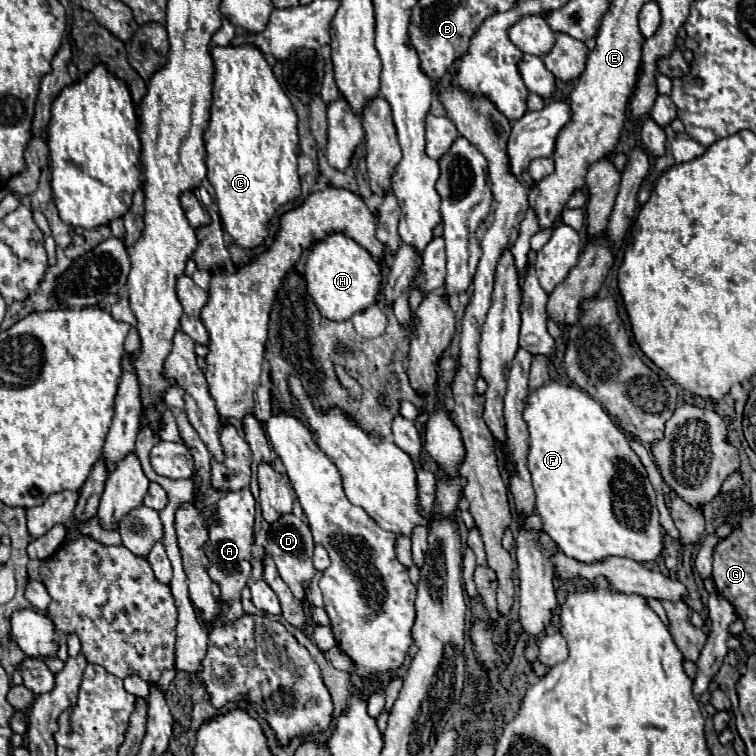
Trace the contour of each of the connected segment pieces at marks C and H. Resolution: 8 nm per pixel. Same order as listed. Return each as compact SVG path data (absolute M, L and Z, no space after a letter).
M216 47L210 51L214 61L214 83L212 83L212 107L210 125L204 133L206 147L206 167L208 181L214 187L214 197L218 203L218 213L224 231L242 249L254 249L264 243L268 235L270 221L274 213L298 199L300 177L296 171L298 159L298 131L296 131L296 111L276 81L264 55L252 47Z
M334 233L324 241L314 243L306 263L304 277L308 293L312 295L318 311L332 321L346 321L354 313L364 311L366 307L376 303L382 283L380 265L372 259L372 255L364 247L360 247L354 239L342 233Z

